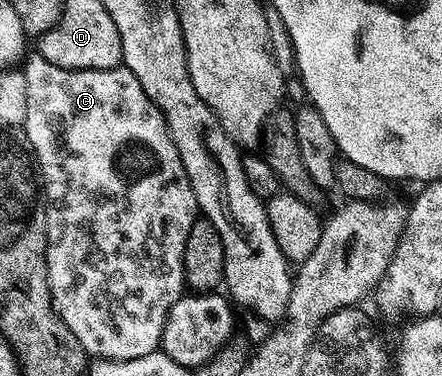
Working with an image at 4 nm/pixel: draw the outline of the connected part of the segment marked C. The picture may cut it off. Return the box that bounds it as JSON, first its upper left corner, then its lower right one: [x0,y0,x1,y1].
[21,53,199,359]

